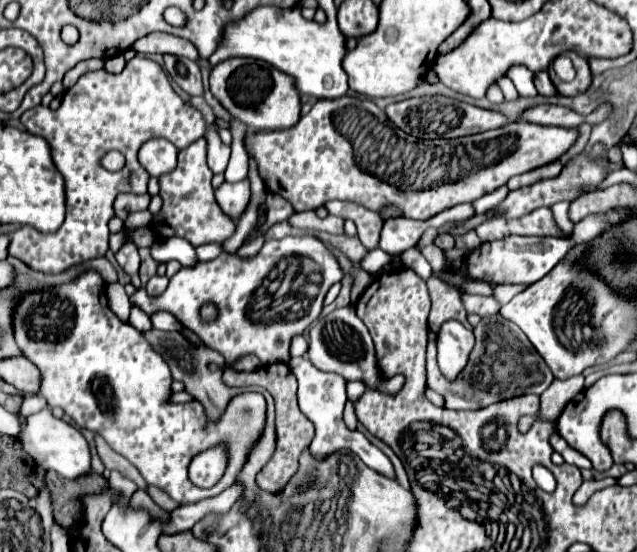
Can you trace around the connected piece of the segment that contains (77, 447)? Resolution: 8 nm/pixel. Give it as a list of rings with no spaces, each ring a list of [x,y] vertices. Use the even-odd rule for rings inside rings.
[[[44,407],[42,411],[26,417],[26,425],[18,439],[24,451],[36,461],[36,467],[40,469],[52,469],[66,479],[76,479],[90,473],[90,451],[86,439],[74,425],[54,417],[50,407]]]

